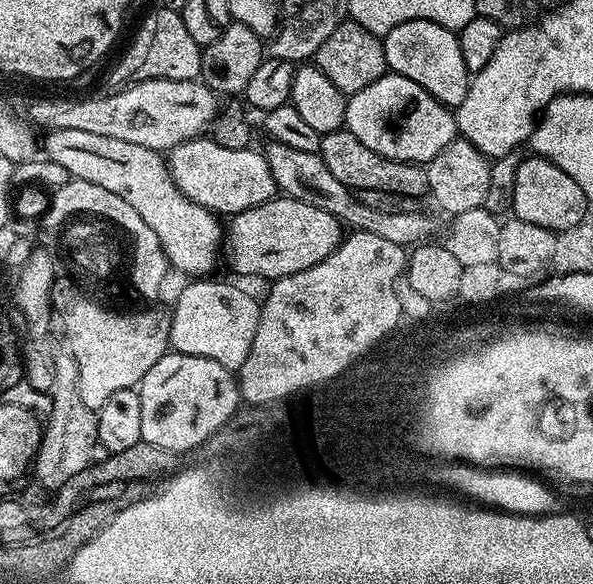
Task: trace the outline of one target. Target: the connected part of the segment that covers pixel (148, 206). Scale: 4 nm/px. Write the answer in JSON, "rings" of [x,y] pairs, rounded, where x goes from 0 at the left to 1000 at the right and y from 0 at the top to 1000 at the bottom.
{"rings":[[[84,223],[79,233],[71,235],[69,253],[76,259],[78,272],[96,277],[96,284],[110,284],[115,303],[143,312],[157,312],[197,332],[209,346],[218,346],[231,366],[251,385],[251,394],[265,401],[272,414],[275,432],[282,438],[282,450],[290,461],[310,466],[315,476],[349,476],[358,471],[363,450],[373,445],[373,426],[379,418],[379,390],[369,385],[371,372],[352,361],[346,353],[327,349],[295,317],[295,307],[288,301],[288,291],[282,286],[282,276],[270,262],[245,250],[231,250],[224,243],[204,243],[204,236],[177,236],[172,229],[148,229],[143,223]]]}

